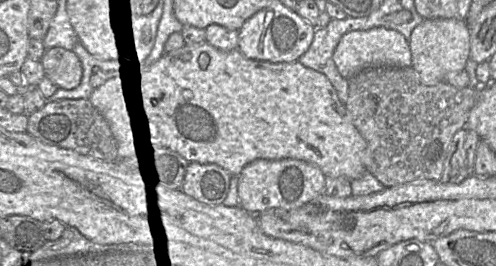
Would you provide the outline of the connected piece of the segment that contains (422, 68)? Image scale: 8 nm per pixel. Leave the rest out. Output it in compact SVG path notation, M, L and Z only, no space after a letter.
M460 18L428 19L414 28L409 39L412 67L425 85L445 82L450 74L465 69L471 49L470 34L470 26Z

